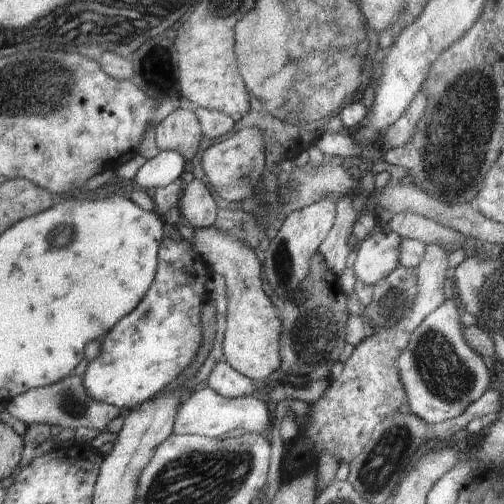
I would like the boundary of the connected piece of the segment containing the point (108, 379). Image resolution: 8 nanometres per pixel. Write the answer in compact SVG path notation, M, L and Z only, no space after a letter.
M167 233L160 242L152 286L146 292L141 304L137 306L138 310L122 318L118 326L114 325L114 330L110 329L106 333L106 338L101 342L100 354L85 368L82 380L92 400L119 408L137 408L157 396L158 392L172 380L176 380L196 360L203 339L200 325L201 306L207 292L206 282L211 278L210 274L210 267L193 246L184 239L174 240Z

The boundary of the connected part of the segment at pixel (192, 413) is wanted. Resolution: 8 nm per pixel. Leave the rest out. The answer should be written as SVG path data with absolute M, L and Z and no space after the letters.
M201 385L182 401L178 414L176 414L173 433L219 438L234 429L268 435L272 426L272 418L272 411L269 410L268 405L256 396L248 395L228 399L211 388Z

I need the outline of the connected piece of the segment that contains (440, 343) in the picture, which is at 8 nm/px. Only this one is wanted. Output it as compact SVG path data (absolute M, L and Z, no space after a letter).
M446 299L433 310L410 335L396 368L404 387L405 408L428 424L452 420L460 416L488 390L490 363L468 346L460 332L462 319L456 299Z

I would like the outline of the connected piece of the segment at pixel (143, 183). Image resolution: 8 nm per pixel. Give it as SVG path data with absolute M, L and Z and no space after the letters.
M159 150L158 154L146 160L138 170L135 180L141 188L153 191L180 179L180 174L189 169L189 163L176 151Z

